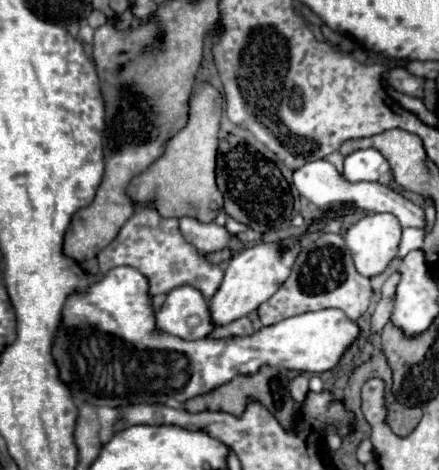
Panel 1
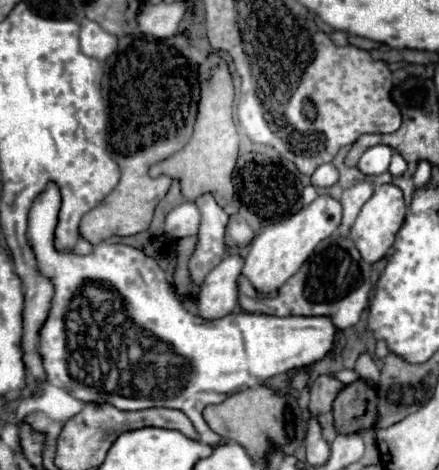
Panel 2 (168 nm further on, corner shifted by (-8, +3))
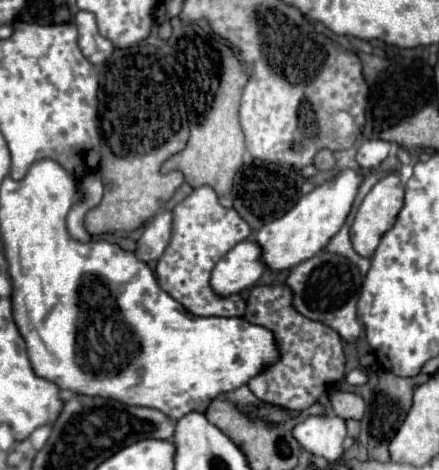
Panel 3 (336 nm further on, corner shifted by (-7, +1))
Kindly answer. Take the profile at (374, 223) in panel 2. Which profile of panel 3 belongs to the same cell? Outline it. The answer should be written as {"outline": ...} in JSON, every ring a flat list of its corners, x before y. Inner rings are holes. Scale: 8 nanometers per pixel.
{"outline":[[387,175,367,193,351,225,351,243,359,255,375,253,383,231,395,223,399,207,403,207,403,185,397,175]]}

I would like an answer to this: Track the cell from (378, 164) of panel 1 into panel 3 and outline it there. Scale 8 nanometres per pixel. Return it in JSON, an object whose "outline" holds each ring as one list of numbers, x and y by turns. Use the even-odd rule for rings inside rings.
{"outline":[[367,139,361,143,357,151,357,163,363,169,373,169,389,155,389,151,391,151,391,143,381,139]]}

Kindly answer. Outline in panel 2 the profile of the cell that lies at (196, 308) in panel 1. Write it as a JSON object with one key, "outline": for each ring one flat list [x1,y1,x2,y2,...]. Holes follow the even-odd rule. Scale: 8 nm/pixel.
{"outline":[[232,255,222,259,222,263,206,275,198,295,198,315,202,319,220,319,236,309,236,277,240,275,242,263,242,257]]}

